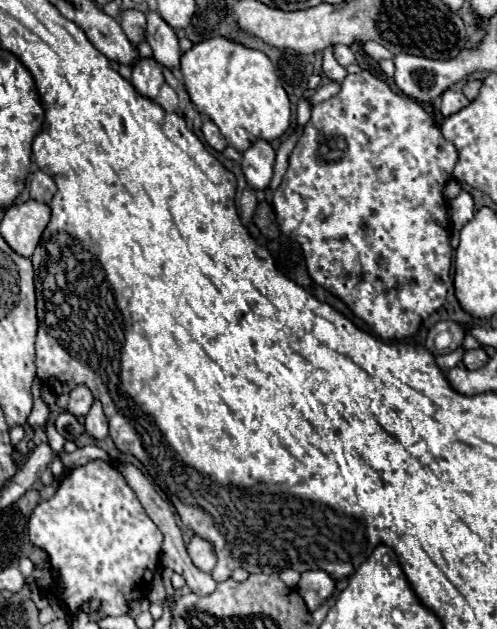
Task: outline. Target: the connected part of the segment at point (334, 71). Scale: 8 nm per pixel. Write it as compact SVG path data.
M334 45L326 47L324 49L324 73L332 79L332 81L342 81L346 77L346 69L340 67L336 61L334 61Z

